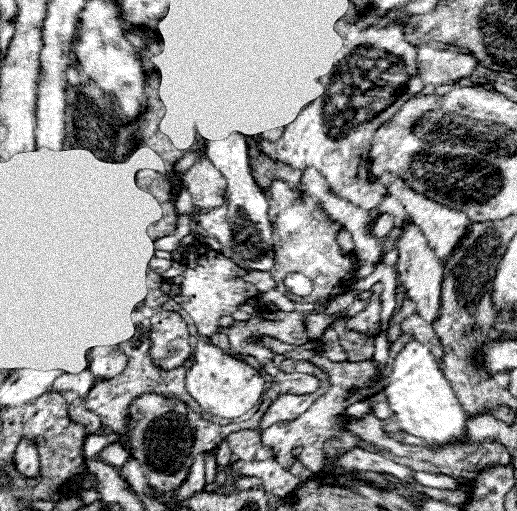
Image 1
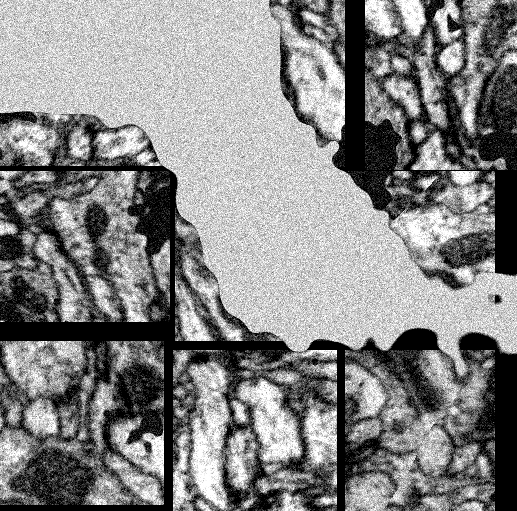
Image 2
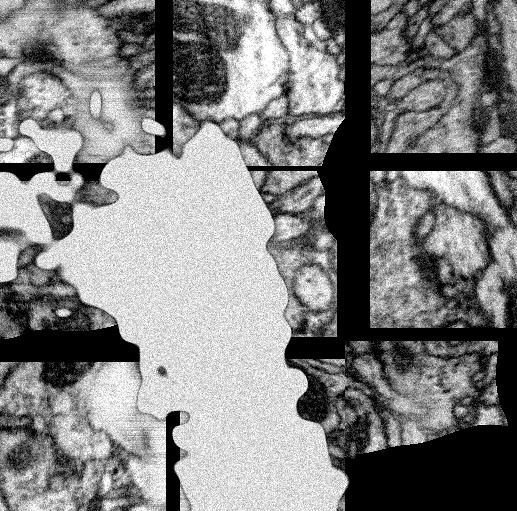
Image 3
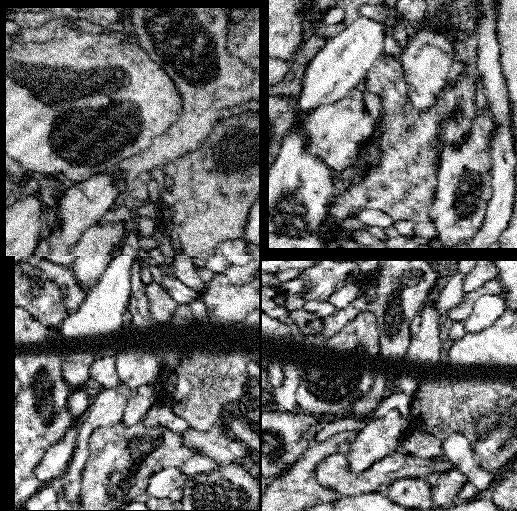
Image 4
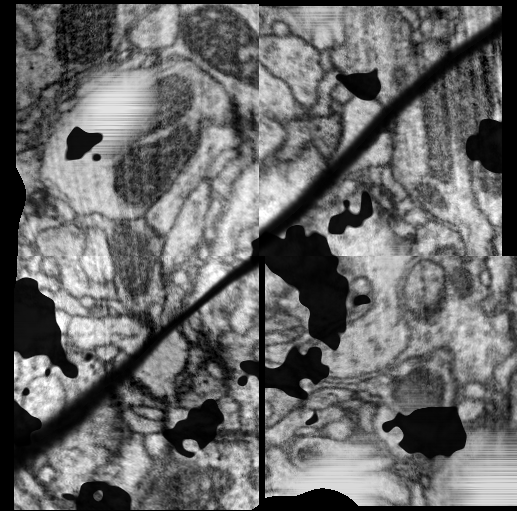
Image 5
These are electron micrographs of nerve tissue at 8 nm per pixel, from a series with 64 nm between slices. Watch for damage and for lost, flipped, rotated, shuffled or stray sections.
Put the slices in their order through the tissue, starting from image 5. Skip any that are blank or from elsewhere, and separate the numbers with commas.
5, 1, 3, 4, 2

